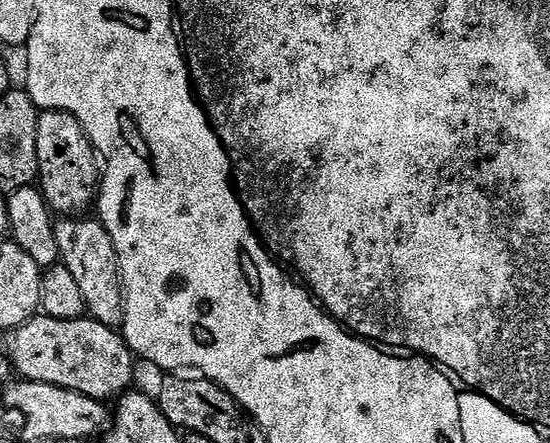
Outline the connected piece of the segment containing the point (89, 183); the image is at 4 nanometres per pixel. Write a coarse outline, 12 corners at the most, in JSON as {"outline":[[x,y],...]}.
{"outline":[[70,113],[37,118],[39,188],[57,215],[97,200],[102,166]]}

